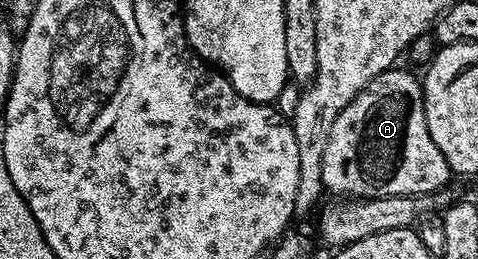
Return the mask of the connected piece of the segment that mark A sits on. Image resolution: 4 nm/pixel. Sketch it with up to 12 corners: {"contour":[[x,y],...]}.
{"contour":[[391,68],[336,116],[322,185],[343,199],[452,178],[419,75]]}

